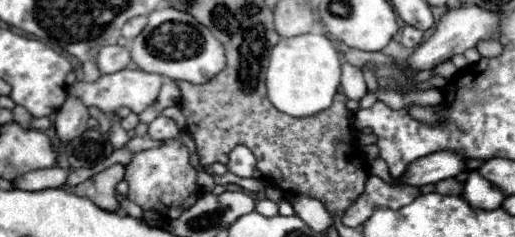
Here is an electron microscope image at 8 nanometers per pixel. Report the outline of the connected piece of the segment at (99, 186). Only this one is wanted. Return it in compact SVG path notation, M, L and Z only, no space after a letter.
M111 165L105 171L79 183L75 187L75 195L87 197L89 201L93 201L97 207L105 211L117 211L119 203L115 199L115 187L123 179L123 175L125 175L123 165Z

